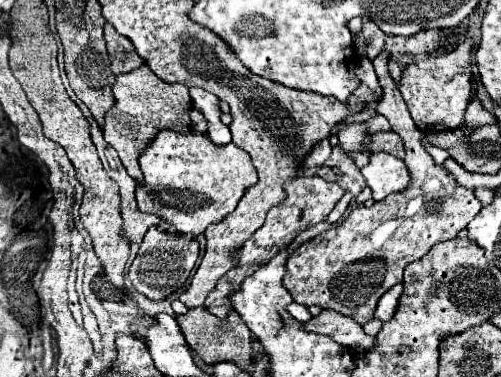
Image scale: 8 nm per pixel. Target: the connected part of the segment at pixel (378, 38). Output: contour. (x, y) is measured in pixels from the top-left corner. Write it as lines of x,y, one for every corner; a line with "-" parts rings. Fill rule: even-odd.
364,19
364,25
362,25
362,29
356,33
356,37
352,37
354,39
354,47
358,47
358,45
366,45
366,57
368,59
374,59
382,49
384,49
384,33
376,27
376,23
374,21
370,21
370,19

